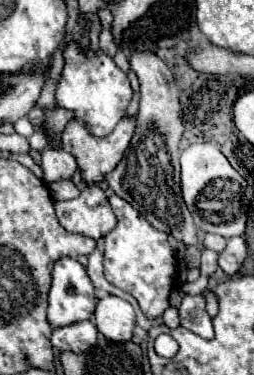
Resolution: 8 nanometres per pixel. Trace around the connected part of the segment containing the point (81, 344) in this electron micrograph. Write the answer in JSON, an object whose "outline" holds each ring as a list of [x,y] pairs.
{"outline":[[[83,320],[65,328],[55,328],[51,336],[53,348],[59,352],[71,350],[71,352],[87,352],[97,342],[97,326],[91,320]]]}

